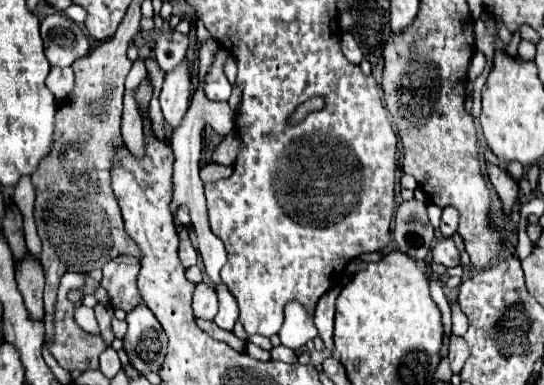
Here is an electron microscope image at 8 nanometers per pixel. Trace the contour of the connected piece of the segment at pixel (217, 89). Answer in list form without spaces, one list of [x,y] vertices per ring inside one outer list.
[[[220,47],[216,51],[216,63],[212,63],[212,71],[208,71],[208,79],[204,79],[204,95],[214,101],[226,101],[230,97],[230,83],[224,73],[224,63],[228,59],[228,53]]]

